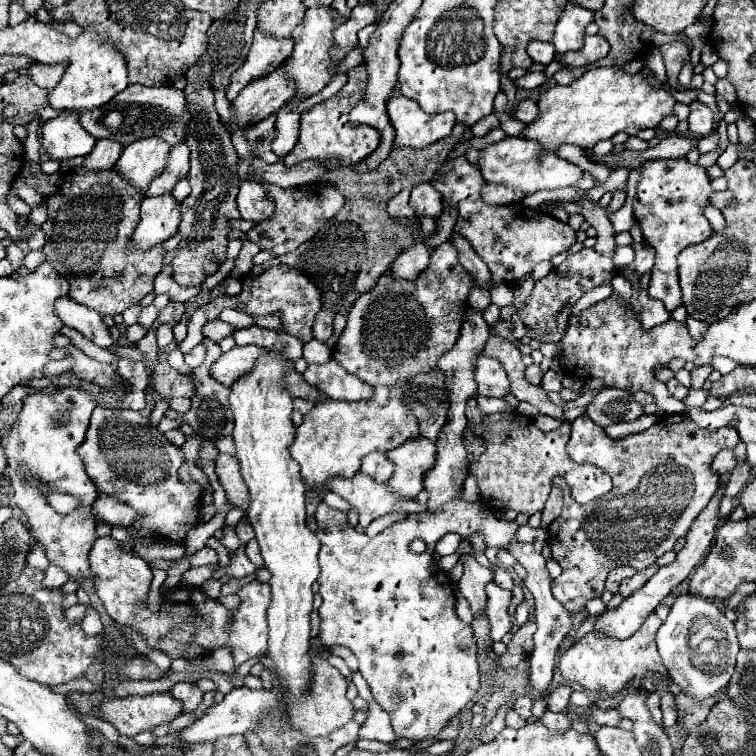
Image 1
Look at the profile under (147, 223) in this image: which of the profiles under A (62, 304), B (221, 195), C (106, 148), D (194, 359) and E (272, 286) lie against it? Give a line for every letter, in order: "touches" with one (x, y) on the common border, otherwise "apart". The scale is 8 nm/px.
A: apart
B: touches (180, 216)
C: apart
D: apart
E: apart

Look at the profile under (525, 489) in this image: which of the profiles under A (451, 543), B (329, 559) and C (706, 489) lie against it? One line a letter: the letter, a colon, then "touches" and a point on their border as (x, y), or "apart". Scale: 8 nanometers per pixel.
A: apart
B: touches (484, 506)
C: touches (581, 464)

